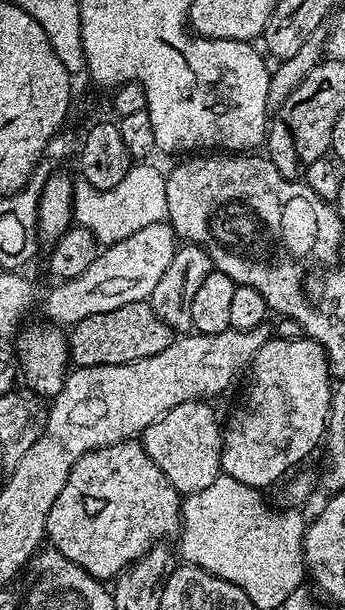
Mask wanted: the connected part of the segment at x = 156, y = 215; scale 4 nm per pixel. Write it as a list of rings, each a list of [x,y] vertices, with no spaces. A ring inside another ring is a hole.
[[[137,162],[130,167],[123,182],[106,192],[99,192],[81,182],[73,190],[73,219],[84,228],[98,245],[118,244],[144,228],[153,228],[169,215],[167,210],[166,173],[152,168],[152,163]]]

